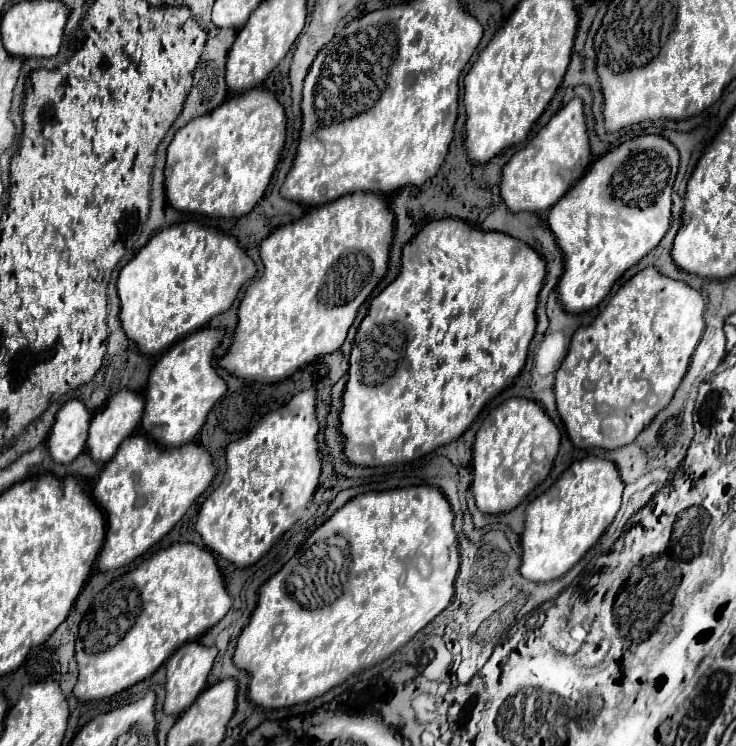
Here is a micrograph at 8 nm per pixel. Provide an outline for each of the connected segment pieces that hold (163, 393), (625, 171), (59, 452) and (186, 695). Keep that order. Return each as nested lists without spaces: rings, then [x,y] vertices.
[[[200,329],[174,343],[156,363],[150,373],[146,389],[146,409],[142,417],[144,431],[166,447],[184,445],[196,439],[208,413],[226,393],[226,383],[212,367],[214,351],[222,343],[224,333],[220,329]]]
[[[660,135],[636,137],[600,157],[588,173],[550,209],[548,225],[564,253],[564,273],[558,283],[558,297],[568,313],[584,313],[598,307],[610,293],[614,281],[660,243],[670,229],[670,193],[676,171],[678,151],[670,141]]]
[[[68,401],[56,415],[56,423],[48,437],[48,449],[56,463],[72,463],[84,449],[92,413],[82,401]]]
[[[198,641],[182,645],[166,661],[166,701],[164,713],[184,713],[206,687],[206,677],[218,655],[216,647],[204,647]]]

